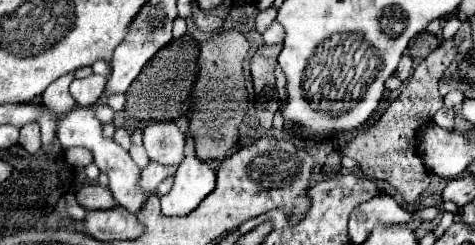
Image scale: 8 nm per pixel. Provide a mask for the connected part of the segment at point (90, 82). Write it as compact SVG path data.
M90 75L84 79L74 79L70 85L70 95L76 99L78 105L92 105L102 95L104 85L106 85L104 75Z

